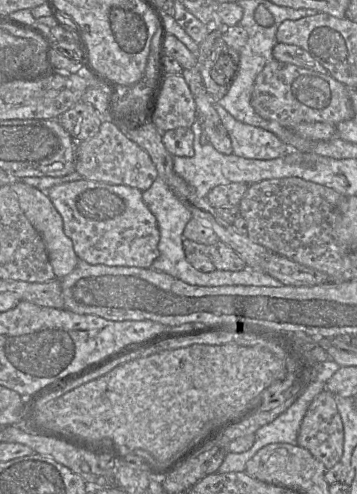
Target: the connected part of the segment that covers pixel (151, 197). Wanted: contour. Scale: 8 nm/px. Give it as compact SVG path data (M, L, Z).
M157 177L151 187L142 193L143 200L157 220L160 231L158 244L159 256L154 260L151 269L167 273L185 283L195 286L216 287L216 286L283 286L279 280L265 273L263 270L245 268L241 271L214 270L212 272L201 272L196 270L186 259L183 249L183 231L186 224L193 218L192 213L170 190L161 177Z

